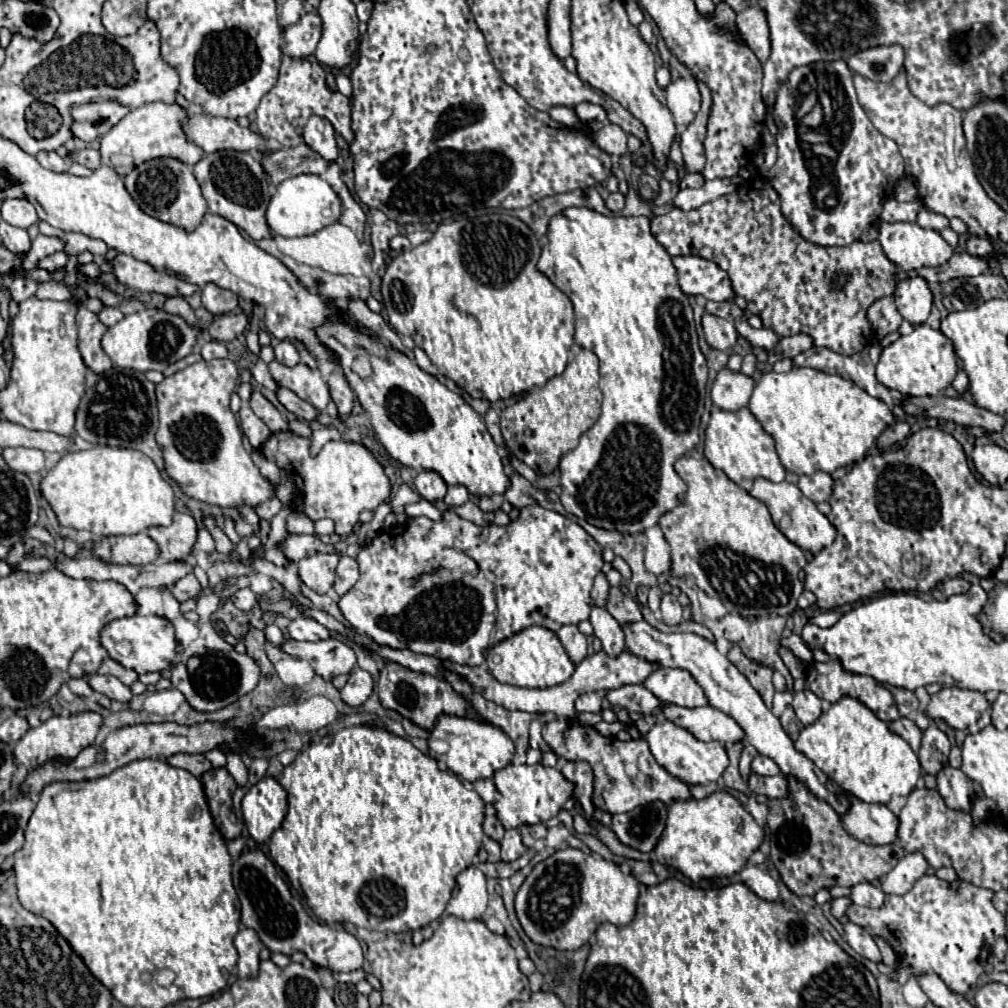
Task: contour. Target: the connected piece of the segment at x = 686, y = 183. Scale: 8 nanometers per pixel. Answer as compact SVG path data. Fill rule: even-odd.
M693 173L693 174L686 174L682 177L679 181L680 189L684 189L687 187L690 188L697 188L704 184L705 179L701 173Z

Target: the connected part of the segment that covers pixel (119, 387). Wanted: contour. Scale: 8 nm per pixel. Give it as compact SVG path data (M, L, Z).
M114 366L100 374L98 382L86 390L76 412L76 434L92 444L140 450L156 462L160 472L164 472L162 450L156 442L156 422L156 384L152 384L142 372Z

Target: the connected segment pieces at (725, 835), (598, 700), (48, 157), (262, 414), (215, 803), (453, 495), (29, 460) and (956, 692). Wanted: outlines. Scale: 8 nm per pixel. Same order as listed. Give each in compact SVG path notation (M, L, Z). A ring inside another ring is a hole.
M714 792L706 800L676 800L668 806L668 820L654 856L660 864L680 870L692 882L700 882L704 878L732 876L740 872L762 840L764 830L742 804L728 792Z
M582 694L576 700L576 710L578 712L600 712L602 710L602 694Z
M40 152L36 158L44 168L48 168L52 172L58 172L58 174L68 172L68 162L64 158L60 158L56 152Z
M252 392L250 408L252 408L252 412L254 412L272 432L288 430L288 422L284 420L284 416L282 416L260 392Z
M214 768L202 774L204 796L214 818L216 828L224 836L224 840L234 840L242 834L242 820L232 810L232 792L236 790L236 782L226 768Z
M450 486L448 494L444 498L444 502L448 506L460 506L460 504L464 504L468 500L470 500L470 494L468 494L468 490L464 486Z
M4 448L2 456L12 470L22 472L22 474L40 472L46 466L44 452L34 450L34 448Z
M942 688L930 698L926 706L926 716L930 720L944 720L954 730L966 730L976 724L982 712L988 708L988 702L982 692L962 690L962 688Z

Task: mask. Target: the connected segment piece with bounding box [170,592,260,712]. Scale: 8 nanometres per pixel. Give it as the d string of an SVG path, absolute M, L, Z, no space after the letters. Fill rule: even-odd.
M206 592L206 594L202 594L198 598L196 614L198 614L200 636L182 654L180 662L172 670L172 678L170 678L172 686L178 688L186 696L188 704L194 710L200 710L200 712L214 712L214 710L226 708L228 704L236 702L240 696L244 696L250 690L254 690L254 686L258 684L258 676L260 676L260 670L258 670L256 662L250 656L238 654L226 640L222 640L214 632L212 622L210 622L210 616L212 616L212 612L216 612L218 602L220 602L220 598L214 592ZM190 658L198 658L200 660L200 668L194 670L194 672L190 672L186 668L186 664L188 664Z

